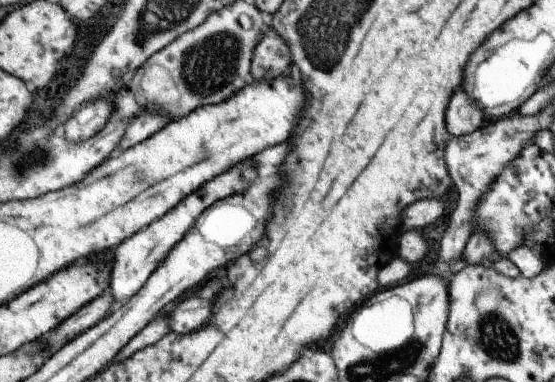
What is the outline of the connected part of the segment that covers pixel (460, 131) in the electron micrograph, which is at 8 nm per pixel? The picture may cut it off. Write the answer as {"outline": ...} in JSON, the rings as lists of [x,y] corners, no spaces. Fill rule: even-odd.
{"outline":[[[458,89],[446,107],[444,125],[450,135],[458,137],[476,131],[481,127],[482,119],[484,119],[482,111],[470,101],[470,97],[464,95],[464,91]]]}

